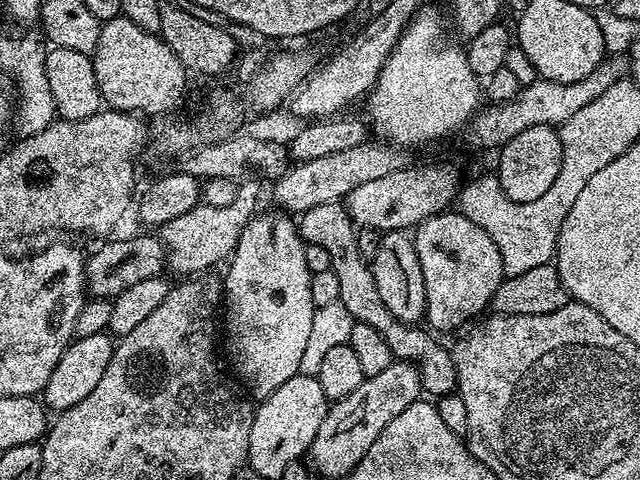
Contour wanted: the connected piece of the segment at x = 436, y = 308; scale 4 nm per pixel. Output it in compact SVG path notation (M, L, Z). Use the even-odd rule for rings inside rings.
M457 210L438 212L422 220L414 229L413 239L417 262L421 262L421 278L425 278L426 323L431 323L439 332L451 332L482 317L505 279L497 242L493 242L477 222L469 222L469 218Z

